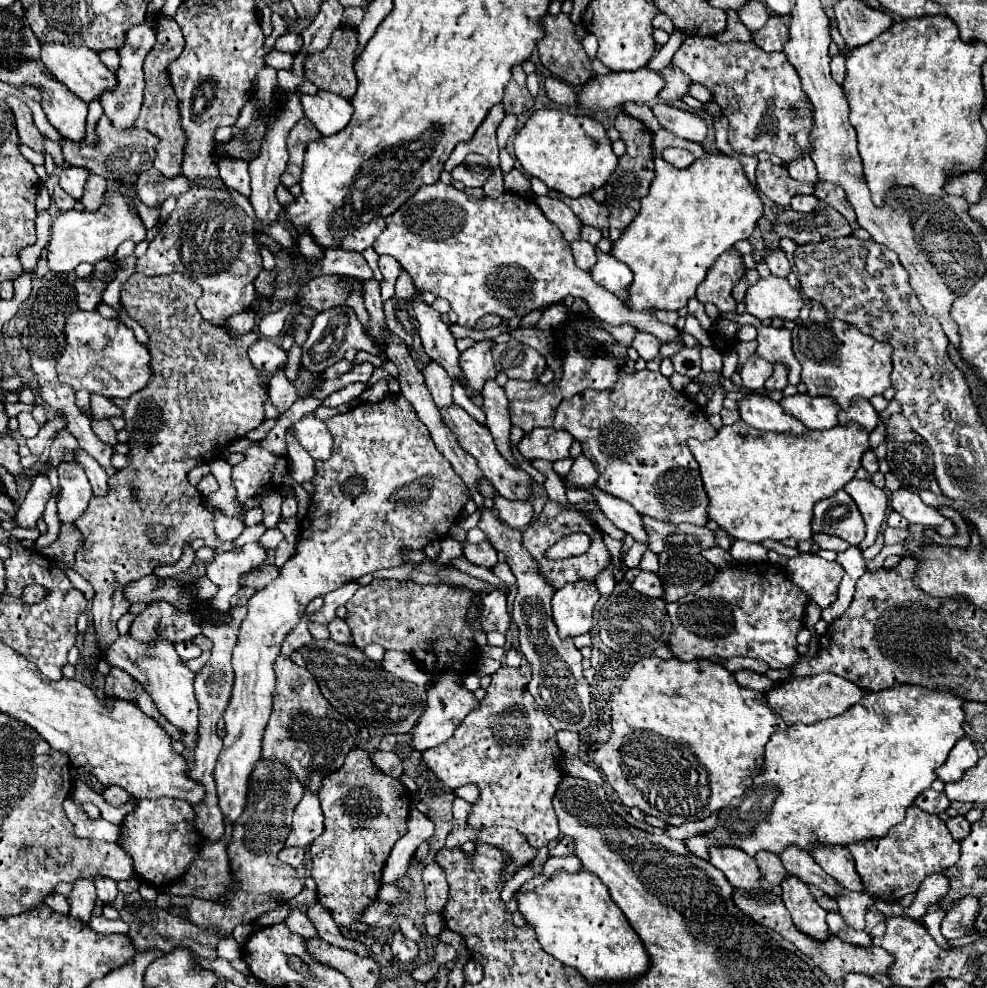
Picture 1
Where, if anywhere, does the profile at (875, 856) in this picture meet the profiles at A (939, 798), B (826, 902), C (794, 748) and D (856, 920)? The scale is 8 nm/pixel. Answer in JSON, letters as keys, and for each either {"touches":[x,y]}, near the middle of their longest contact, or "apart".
{"A":{"touches":[923,810]},"B":"apart","C":{"touches":[884,835]},"D":{"touches":[869,894]}}

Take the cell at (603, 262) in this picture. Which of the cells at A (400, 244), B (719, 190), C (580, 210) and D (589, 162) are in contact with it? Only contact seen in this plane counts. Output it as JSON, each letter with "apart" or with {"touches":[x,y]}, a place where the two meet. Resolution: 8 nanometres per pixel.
{"A":{"touches":[604,287]},"B":{"touches":[629,269]},"C":"apart","D":"apart"}

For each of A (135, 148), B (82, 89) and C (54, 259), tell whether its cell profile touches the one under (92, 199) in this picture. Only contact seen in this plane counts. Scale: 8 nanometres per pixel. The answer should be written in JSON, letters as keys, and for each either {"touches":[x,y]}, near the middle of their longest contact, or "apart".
{"A":{"touches":[99,175]},"B":"apart","C":{"touches":[101,202]}}

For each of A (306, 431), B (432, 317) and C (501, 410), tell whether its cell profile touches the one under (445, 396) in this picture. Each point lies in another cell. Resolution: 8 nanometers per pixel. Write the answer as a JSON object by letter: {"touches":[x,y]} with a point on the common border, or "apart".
{"A":"apart","B":{"touches":[443,367]},"C":"apart"}

